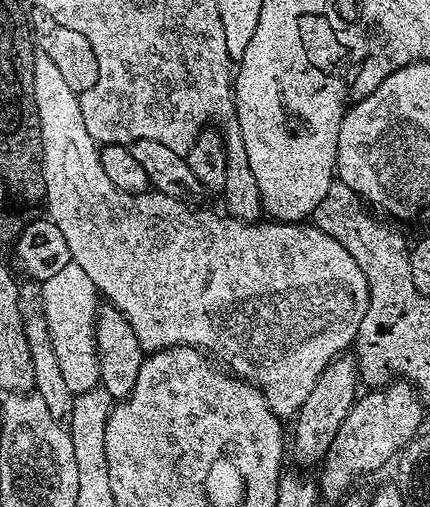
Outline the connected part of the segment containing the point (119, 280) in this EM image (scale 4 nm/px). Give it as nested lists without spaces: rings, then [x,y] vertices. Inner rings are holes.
[[[37,54],[33,57],[33,93],[35,106],[41,123],[41,137],[43,138],[43,174],[45,175],[45,198],[43,207],[46,208],[48,219],[63,230],[63,238],[67,238],[67,250],[72,263],[83,266],[87,278],[99,290],[107,288],[113,296],[114,305],[121,309],[125,317],[132,322],[135,334],[139,338],[142,349],[160,350],[162,348],[176,348],[178,346],[205,346],[208,340],[218,340],[221,344],[234,344],[241,352],[246,352],[253,360],[258,360],[263,367],[269,368],[270,390],[272,401],[278,409],[283,408],[290,414],[301,411],[303,402],[307,402],[307,394],[315,386],[315,382],[325,372],[326,366],[338,356],[348,353],[354,347],[359,326],[363,326],[363,318],[369,309],[369,283],[358,266],[355,258],[351,258],[348,247],[326,232],[310,230],[305,232],[306,225],[298,222],[286,224],[284,222],[250,222],[238,220],[235,216],[217,212],[204,212],[201,208],[192,208],[176,195],[156,190],[142,190],[140,192],[124,192],[111,182],[107,170],[101,165],[101,154],[96,140],[87,134],[85,119],[81,116],[81,101],[78,93],[63,82],[63,74],[55,62],[51,62],[48,54]]]

